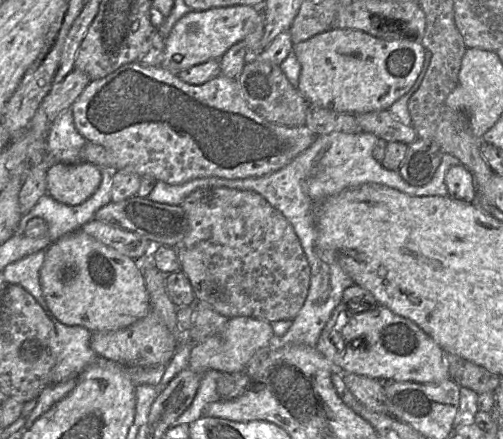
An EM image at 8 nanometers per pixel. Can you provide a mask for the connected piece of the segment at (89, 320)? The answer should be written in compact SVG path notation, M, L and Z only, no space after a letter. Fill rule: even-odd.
M80 230L45 249L39 279L54 317L67 326L83 327L92 333L124 329L151 310L144 277L136 262Z

